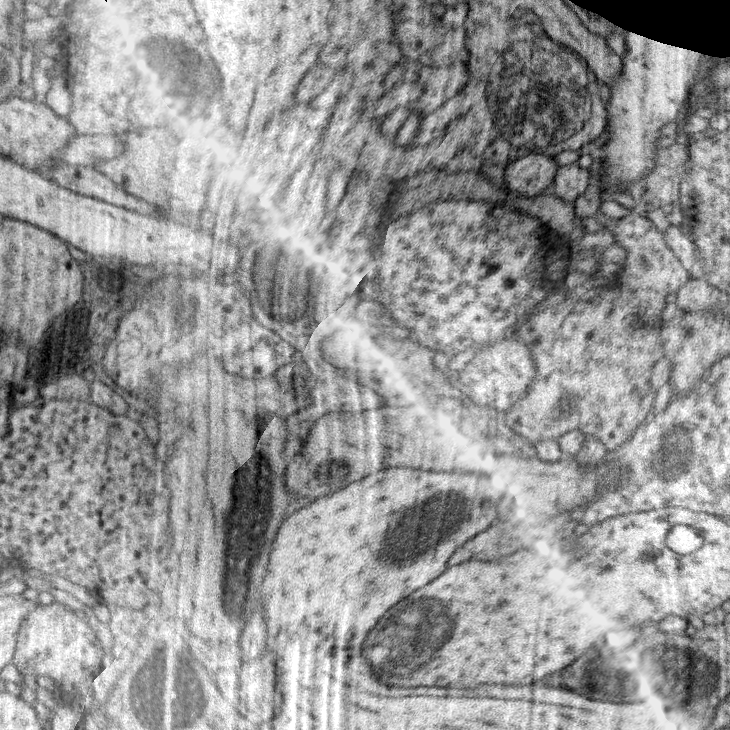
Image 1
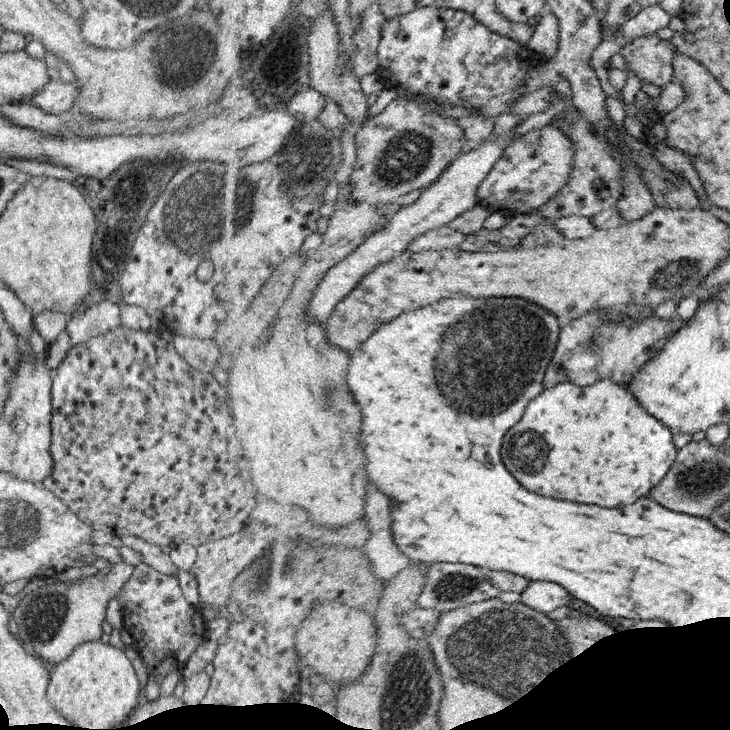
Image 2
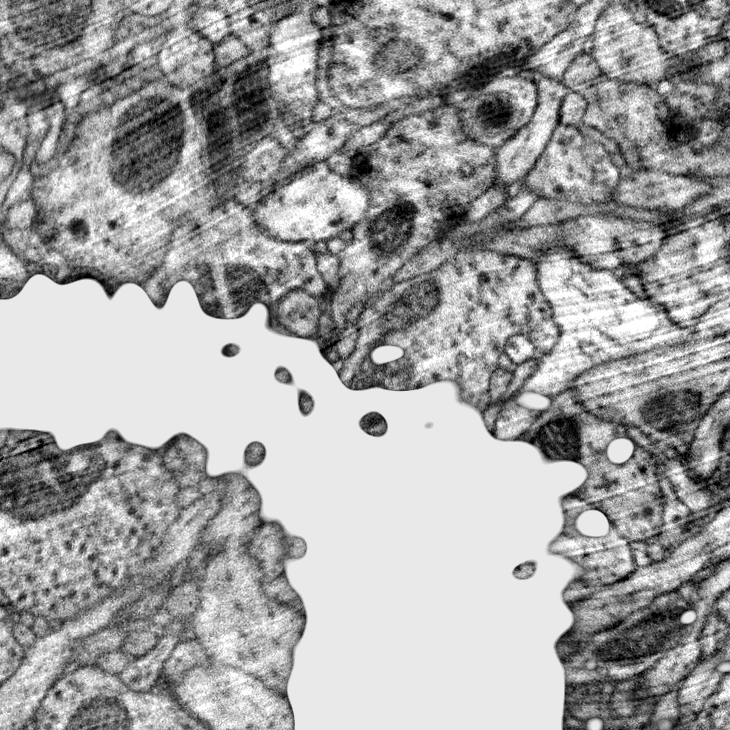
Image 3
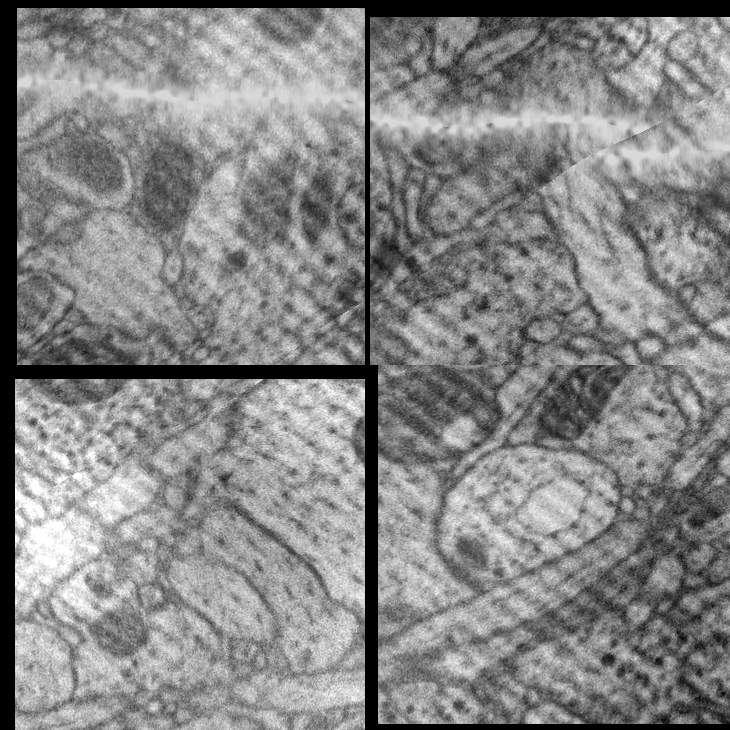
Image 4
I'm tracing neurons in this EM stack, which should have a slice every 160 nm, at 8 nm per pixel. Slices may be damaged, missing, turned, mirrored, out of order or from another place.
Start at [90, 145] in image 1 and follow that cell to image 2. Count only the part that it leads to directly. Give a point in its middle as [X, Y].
[55, 98]

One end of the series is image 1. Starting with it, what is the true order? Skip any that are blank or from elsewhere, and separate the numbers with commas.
1, 2, 3, 4

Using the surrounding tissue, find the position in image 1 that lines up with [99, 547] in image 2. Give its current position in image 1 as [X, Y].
[13, 578]

